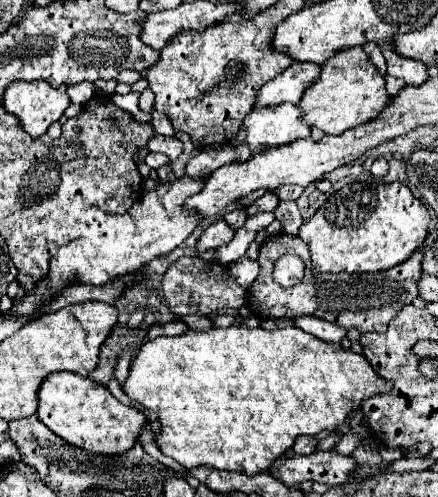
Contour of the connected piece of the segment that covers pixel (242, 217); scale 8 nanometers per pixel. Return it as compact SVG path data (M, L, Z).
M236 207L236 209L232 209L224 215L224 221L230 223L232 227L236 227L236 229L240 229L246 219L248 219L248 211L244 207Z

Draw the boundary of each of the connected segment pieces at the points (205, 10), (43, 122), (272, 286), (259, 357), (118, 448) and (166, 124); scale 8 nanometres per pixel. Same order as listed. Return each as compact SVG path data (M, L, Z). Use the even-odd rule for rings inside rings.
M196 1L182 3L170 11L156 11L144 17L144 27L140 31L142 43L160 51L170 37L182 31L202 31L210 25L224 21L224 17L234 13L232 1Z
M14 81L4 91L4 107L14 113L30 137L40 137L70 105L66 85L54 89L48 81Z
M284 233L272 235L266 239L266 243L260 247L258 263L260 263L260 275L248 289L248 307L250 311L260 317L260 319L280 319L280 317L302 317L302 315L312 315L320 317L324 321L336 323L344 329L356 327L360 333L376 331L384 333L388 329L390 319L404 307L408 305L414 297L418 297L418 277L422 273L420 267L422 261L422 251L416 251L408 261L388 269L388 271L378 271L378 273L360 273L360 275L350 275L350 273L324 273L324 275L314 275L310 269L310 253L304 241L300 237L290 237ZM276 253L294 253L306 263L306 273L300 285L294 285L292 289L284 289L272 279L272 269L276 261Z
M246 325L228 327L228 329L212 327L210 331L188 329L184 335L178 335L178 337L156 337L156 339L148 341L148 343L144 343L140 347L136 359L130 365L130 375L128 375L126 383L122 385L124 393L132 401L136 401L142 407L146 407L148 411L156 413L156 417L160 421L160 433L154 437L154 441L156 441L158 449L164 455L176 459L184 469L194 469L194 467L200 467L200 465L210 465L210 467L216 467L216 469L240 471L240 473L246 473L246 475L256 475L256 473L266 471L276 457L280 457L284 451L288 451L294 445L298 435L316 435L322 429L328 429L328 431L340 429L340 433L346 433L348 427L346 427L344 421L346 421L348 413L358 409L360 401L372 397L374 393L386 393L386 391L390 391L390 387L392 385L388 381L384 381L382 377L378 377L374 373L372 365L362 355L358 355L358 353L354 353L350 349L344 349L340 343L320 341L318 337L312 337L310 333L304 333L302 329L296 329L296 327L284 327L284 329L268 331L268 329L262 329L262 327L248 329Z
M68 371L46 377L38 389L36 413L50 431L68 443L100 455L118 455L128 451L136 443L140 427L146 423L146 417L136 407L122 405L104 385Z
M152 109L152 125L154 125L154 131L160 135L174 135L174 127L172 127L170 119L162 113L158 113L156 109Z

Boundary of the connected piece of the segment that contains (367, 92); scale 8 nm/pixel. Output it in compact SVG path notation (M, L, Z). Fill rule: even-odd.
M362 47L340 49L324 65L320 65L320 77L308 85L300 99L302 121L308 127L318 127L328 135L340 135L350 127L362 125L368 119L374 119L390 101L390 95L384 89L384 77L370 63Z

